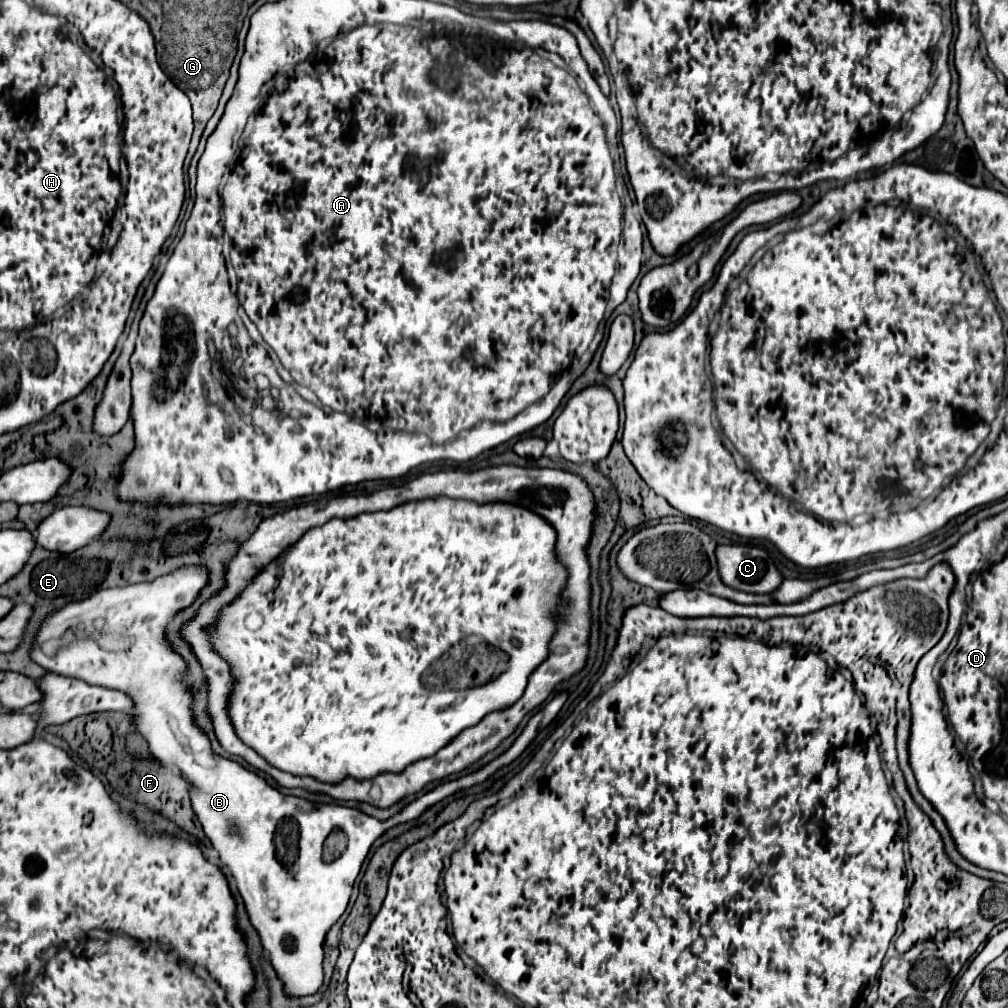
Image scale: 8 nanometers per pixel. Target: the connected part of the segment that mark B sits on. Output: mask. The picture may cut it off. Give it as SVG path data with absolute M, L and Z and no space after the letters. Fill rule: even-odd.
M192 564L152 582L100 590L84 600L66 604L44 618L30 654L46 672L128 692L136 702L132 714L138 720L138 732L146 738L150 752L176 766L188 782L192 810L212 846L220 852L220 860L230 868L238 892L244 898L250 922L258 930L262 946L270 954L272 966L284 982L286 994L314 994L322 984L324 936L346 910L352 884L372 842L390 826L418 818L428 806L444 800L456 790L484 782L500 766L518 758L534 740L538 730L554 720L568 694L556 692L551 702L541 706L540 712L530 718L514 744L498 758L458 780L438 784L428 794L408 802L388 820L376 820L358 808L340 804L322 804L320 812L314 802L282 794L262 776L246 770L236 760L216 756L210 748L208 734L196 726L192 716L194 694L186 686L186 672L176 672L166 626L174 614L196 602L206 584L208 568ZM164 656L168 666L164 664ZM336 826L346 832L348 848L338 860L324 862L322 842ZM256 902L260 902L260 908Z

